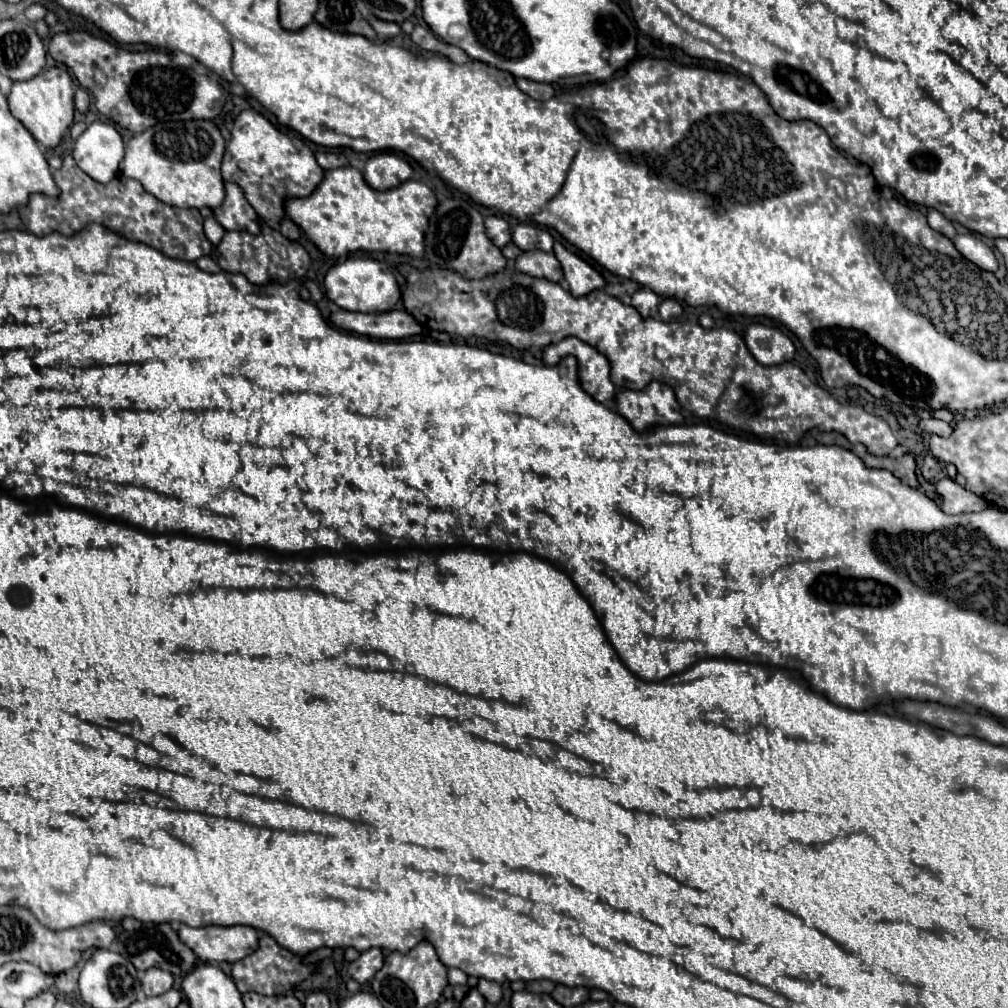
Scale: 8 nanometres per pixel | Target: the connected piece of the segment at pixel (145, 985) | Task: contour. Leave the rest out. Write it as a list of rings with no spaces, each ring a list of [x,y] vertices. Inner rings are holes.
[[[148,969],[142,977],[142,989],[146,995],[162,995],[166,993],[168,989],[172,989],[172,975],[168,971],[162,971],[162,969]]]

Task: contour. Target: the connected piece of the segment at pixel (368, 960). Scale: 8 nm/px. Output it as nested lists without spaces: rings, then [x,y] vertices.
[[[368,949],[356,961],[350,963],[348,975],[352,979],[356,979],[358,983],[368,983],[382,965],[384,965],[382,951],[380,949]]]

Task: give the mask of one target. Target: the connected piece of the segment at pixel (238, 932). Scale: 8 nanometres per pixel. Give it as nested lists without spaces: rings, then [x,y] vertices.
[[[180,925],[178,935],[202,961],[234,963],[258,949],[258,931],[246,925],[206,925],[198,929]]]

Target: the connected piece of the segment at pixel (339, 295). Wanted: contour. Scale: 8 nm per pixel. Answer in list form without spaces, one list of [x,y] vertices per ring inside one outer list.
[[[352,257],[336,267],[332,267],[324,277],[324,289],[330,301],[334,301],[338,307],[348,311],[360,311],[360,313],[382,313],[394,309],[394,305],[400,299],[400,289],[396,283],[396,277],[386,269],[386,265],[374,261],[374,259],[358,259]]]

